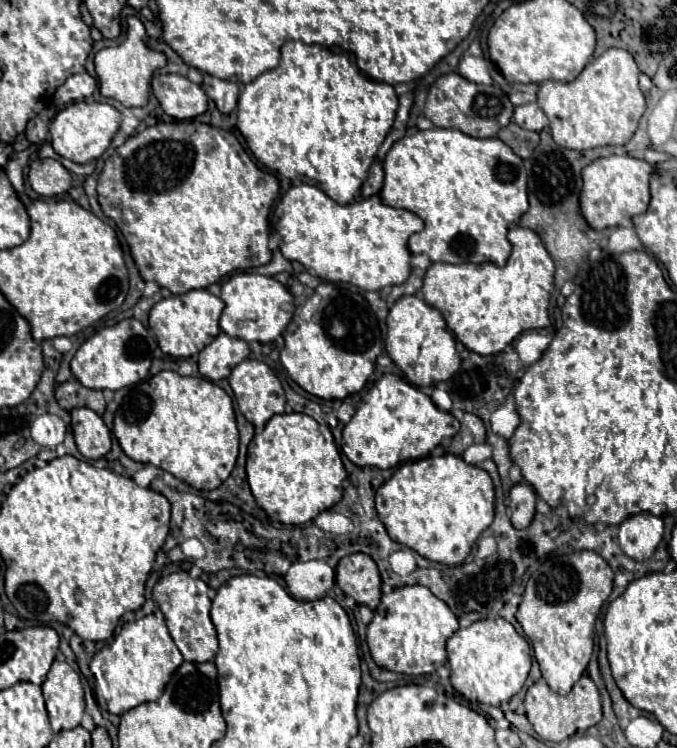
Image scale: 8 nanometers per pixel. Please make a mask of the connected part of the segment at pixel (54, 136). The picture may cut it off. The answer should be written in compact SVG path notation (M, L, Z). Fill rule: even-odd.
M72 102L64 110L56 114L56 118L50 124L50 144L54 146L56 154L76 162L86 164L90 160L100 158L106 148L110 146L114 134L120 128L120 112L112 108L110 104L102 102Z

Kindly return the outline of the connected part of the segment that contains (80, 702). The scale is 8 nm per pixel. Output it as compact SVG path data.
M54 662L42 684L46 710L54 732L80 726L84 714L84 690L81 676L66 662Z

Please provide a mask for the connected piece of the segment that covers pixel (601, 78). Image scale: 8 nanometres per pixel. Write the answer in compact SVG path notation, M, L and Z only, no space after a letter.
M610 48L594 58L574 82L542 82L538 90L538 106L550 120L554 142L570 150L626 144L636 132L646 108L644 94L638 88L638 76L640 70L634 58L626 50Z

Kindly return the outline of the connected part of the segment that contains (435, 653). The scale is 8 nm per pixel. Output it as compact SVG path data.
M414 584L382 596L380 606L374 610L374 620L368 624L366 640L380 668L406 674L430 674L446 662L446 642L458 628L458 618L448 604L436 598L426 586Z

